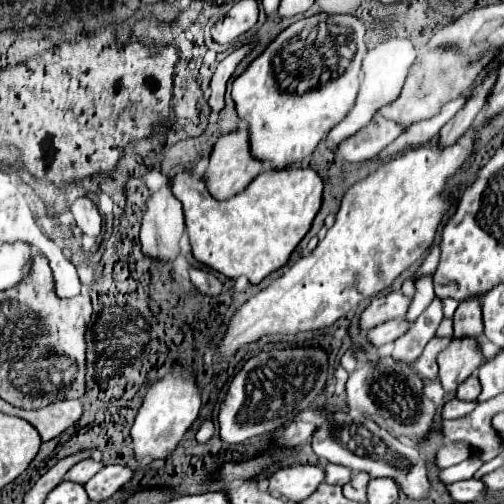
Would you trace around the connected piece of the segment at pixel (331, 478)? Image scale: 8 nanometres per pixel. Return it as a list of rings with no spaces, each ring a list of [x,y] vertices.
[[[329,464],[325,468],[325,482],[327,484],[337,484],[337,486],[347,484],[347,482],[351,482],[351,470],[345,468],[345,466],[333,466],[333,464]]]

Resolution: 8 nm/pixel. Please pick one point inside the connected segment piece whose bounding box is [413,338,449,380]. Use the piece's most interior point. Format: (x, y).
(426, 366)

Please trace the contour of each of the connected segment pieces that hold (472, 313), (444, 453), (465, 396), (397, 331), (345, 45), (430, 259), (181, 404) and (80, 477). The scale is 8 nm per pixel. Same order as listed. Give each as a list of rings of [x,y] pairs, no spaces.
[[[467,296],[459,302],[455,316],[453,316],[453,328],[455,336],[479,336],[483,332],[483,320],[481,320],[481,304],[475,296]]]
[[[447,442],[437,454],[435,454],[435,464],[439,470],[449,468],[453,464],[459,464],[463,460],[467,460],[469,456],[469,444],[465,442]]]
[[[473,372],[465,382],[459,384],[457,388],[457,398],[459,400],[475,400],[475,396],[481,392],[481,386],[479,386],[479,378],[477,378],[477,372]]]
[[[389,320],[387,324],[379,324],[377,328],[371,328],[365,334],[365,338],[371,346],[383,346],[397,340],[401,334],[405,334],[407,326],[409,324],[405,324],[405,320]]]
[[[317,14],[297,20],[283,30],[269,48],[255,58],[249,68],[233,80],[231,98],[235,102],[237,116],[249,124],[251,156],[261,162],[269,162],[273,170],[289,168],[293,162],[305,160],[323,140],[323,136],[337,126],[355,102],[361,78],[361,60],[367,54],[365,48],[365,24],[347,14]]]
[[[435,244],[433,248],[431,248],[431,252],[427,254],[427,258],[423,260],[423,264],[417,268],[417,272],[411,276],[413,278],[413,282],[417,282],[419,278],[423,278],[423,276],[433,276],[435,272],[437,272],[437,266],[439,266],[439,246]]]
[[[173,368],[171,374],[161,378],[153,384],[153,388],[147,392],[143,406],[139,408],[139,414],[135,418],[135,424],[131,428],[133,438],[133,452],[135,460],[165,460],[169,454],[175,452],[179,442],[183,440],[185,432],[195,422],[201,408],[201,394],[195,384],[195,378],[191,372],[183,372],[179,368]]]
[[[85,458],[85,460],[81,460],[69,468],[69,472],[65,474],[65,480],[77,482],[77,484],[87,484],[101,468],[103,468],[101,462],[97,462],[93,458]]]

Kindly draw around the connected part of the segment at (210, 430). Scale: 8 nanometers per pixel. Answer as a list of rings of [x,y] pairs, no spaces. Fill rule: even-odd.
[[[205,420],[205,422],[201,424],[199,432],[197,432],[197,442],[199,442],[199,444],[205,444],[205,442],[209,442],[209,440],[213,438],[213,434],[215,434],[215,424],[213,424],[211,420]]]

